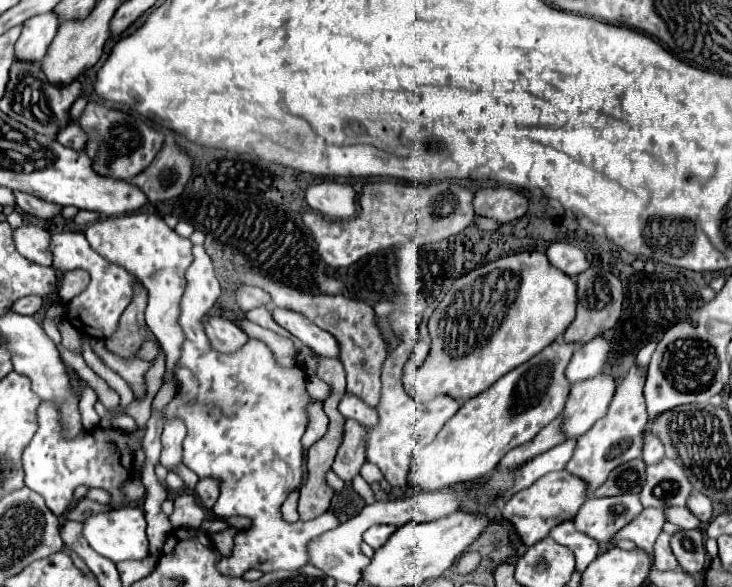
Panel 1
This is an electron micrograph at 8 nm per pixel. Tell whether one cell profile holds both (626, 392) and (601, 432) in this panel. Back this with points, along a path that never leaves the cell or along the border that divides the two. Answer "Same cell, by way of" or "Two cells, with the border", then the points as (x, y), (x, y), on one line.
Same cell, by way of (621, 420), (602, 433)

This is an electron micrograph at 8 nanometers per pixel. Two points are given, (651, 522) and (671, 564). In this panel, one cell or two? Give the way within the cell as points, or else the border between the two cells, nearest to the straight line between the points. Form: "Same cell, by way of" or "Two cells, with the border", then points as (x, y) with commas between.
Two cells, with the border (654, 567), (654, 545), (657, 541), (657, 538), (659, 537), (659, 534), (661, 534), (662, 531)

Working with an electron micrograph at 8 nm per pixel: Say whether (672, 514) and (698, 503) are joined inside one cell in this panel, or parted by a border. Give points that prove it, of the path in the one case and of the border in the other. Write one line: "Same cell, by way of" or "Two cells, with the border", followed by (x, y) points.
Two cells, with the border (686, 507), (700, 520), (702, 526)

